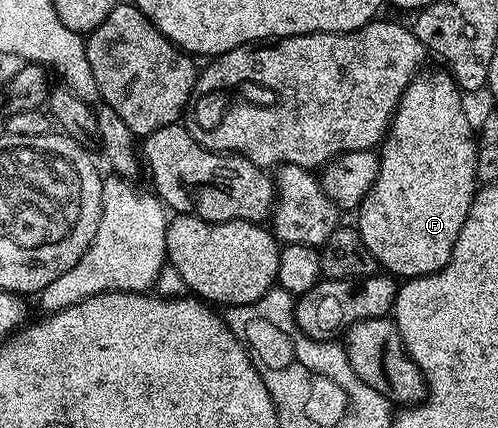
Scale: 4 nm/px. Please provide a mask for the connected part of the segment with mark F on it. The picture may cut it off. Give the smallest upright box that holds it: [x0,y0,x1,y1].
[357,70,477,278]

